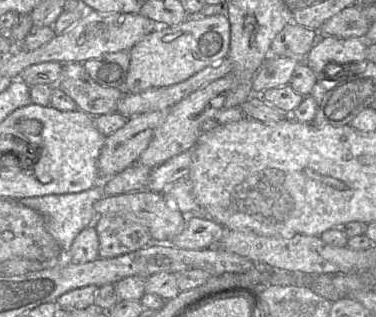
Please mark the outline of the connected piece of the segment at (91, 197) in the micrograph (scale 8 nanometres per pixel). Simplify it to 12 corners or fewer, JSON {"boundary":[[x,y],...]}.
{"boundary":[[100,184],[19,200],[39,212],[64,256],[98,217]]}

